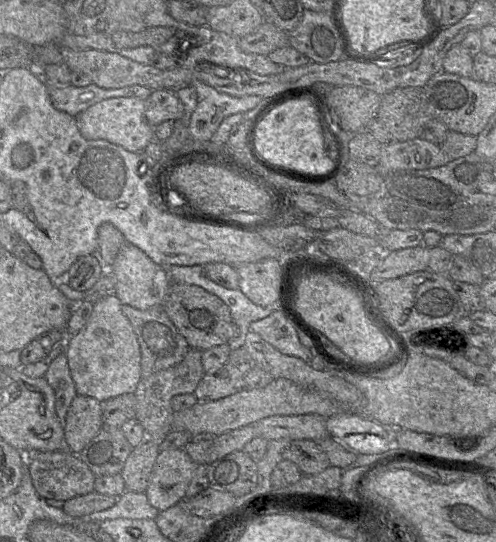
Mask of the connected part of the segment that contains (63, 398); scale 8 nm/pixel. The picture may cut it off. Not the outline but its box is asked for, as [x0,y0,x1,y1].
[44,352,77,426]

